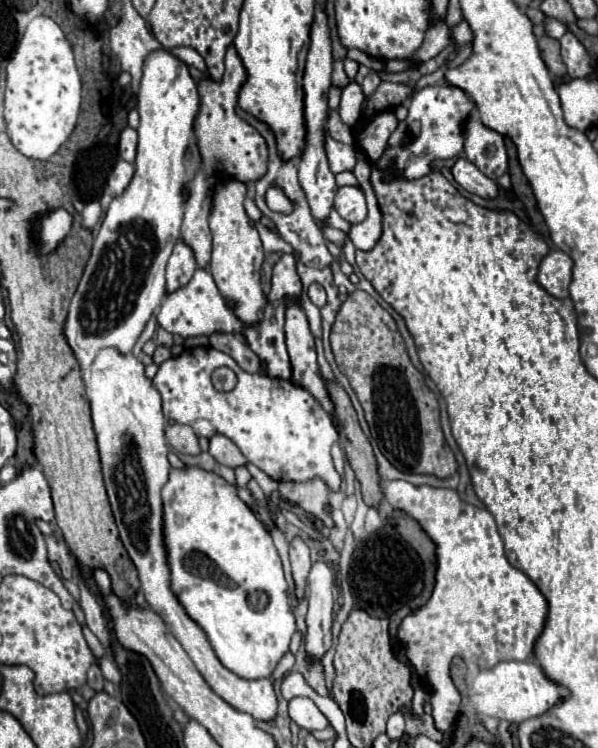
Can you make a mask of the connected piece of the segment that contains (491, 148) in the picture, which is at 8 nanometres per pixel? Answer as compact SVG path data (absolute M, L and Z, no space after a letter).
M477 115L465 123L465 157L491 179L499 179L507 171L503 137L487 129Z

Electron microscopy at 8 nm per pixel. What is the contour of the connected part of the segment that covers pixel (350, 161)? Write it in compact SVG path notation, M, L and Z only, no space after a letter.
M325 131L325 133L327 133L327 159L329 159L331 169L351 169L353 171L353 167L357 163L355 149L351 145L335 141L329 135L329 131Z

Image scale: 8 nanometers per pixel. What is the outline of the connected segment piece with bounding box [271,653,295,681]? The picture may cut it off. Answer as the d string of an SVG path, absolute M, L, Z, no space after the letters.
M287 653L281 661L279 661L279 665L277 665L277 669L273 671L273 677L271 677L271 681L277 681L277 679L283 679L289 671L291 671L291 667L293 667L293 663L295 663L295 657L291 655L291 653Z

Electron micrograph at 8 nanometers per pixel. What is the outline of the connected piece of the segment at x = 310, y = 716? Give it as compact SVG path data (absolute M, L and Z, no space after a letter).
M295 697L289 701L289 717L307 731L321 731L329 725L329 719L307 697Z

